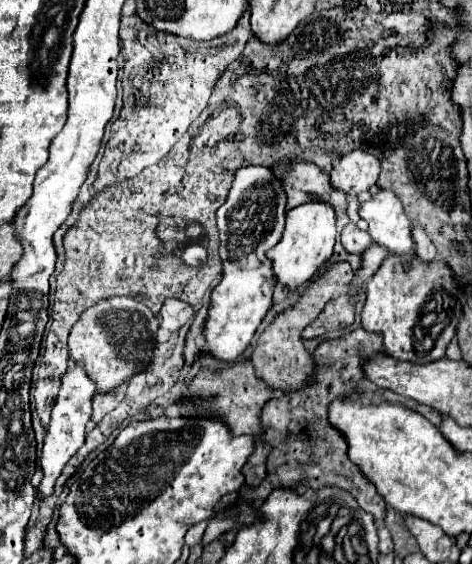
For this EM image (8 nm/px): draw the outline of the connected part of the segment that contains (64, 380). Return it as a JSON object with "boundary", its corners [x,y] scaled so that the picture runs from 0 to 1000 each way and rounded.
{"boundary":[[[146,640],[142,658],[129,665],[129,686],[117,707],[117,718],[108,725],[108,750],[100,757],[95,768],[95,782],[91,782],[91,807],[87,807],[87,828],[95,835],[95,846],[87,853],[87,885],[104,885],[112,878],[112,860],[117,849],[125,846],[129,832],[138,828],[138,821],[163,803],[163,796],[176,789],[180,782],[180,757],[193,743],[193,707],[206,697],[201,679],[193,679],[189,665],[180,665],[180,651],[176,644],[159,644]]]}

